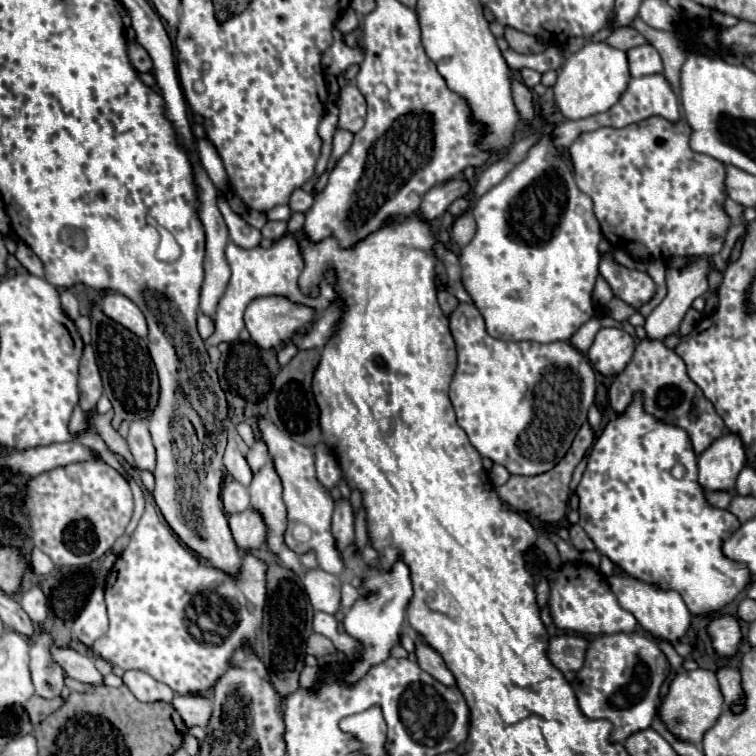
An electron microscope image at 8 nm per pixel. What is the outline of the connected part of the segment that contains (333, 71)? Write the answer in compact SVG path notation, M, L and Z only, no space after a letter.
M336 41L332 43L332 47L328 47L328 51L324 51L322 55L322 69L328 75L338 75L340 71L346 71L350 65L358 65L364 57L364 51L360 47L348 47L344 41Z

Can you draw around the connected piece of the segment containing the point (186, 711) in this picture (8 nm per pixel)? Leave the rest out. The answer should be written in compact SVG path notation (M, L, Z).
M174 695L172 707L180 713L188 727L206 727L208 719L212 717L212 701L206 695Z

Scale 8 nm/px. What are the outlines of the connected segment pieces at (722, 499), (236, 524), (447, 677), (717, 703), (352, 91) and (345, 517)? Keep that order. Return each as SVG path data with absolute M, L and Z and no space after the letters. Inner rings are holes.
M708 491L706 493L706 499L708 499L710 505L720 507L720 509L726 509L730 505L730 501L732 501L734 495L736 495L734 491Z
M252 509L236 513L236 515L228 515L228 525L236 541L236 547L240 551L248 553L248 551L256 551L258 547L262 547L266 527L260 515L256 515Z
M416 641L416 661L418 661L418 665L420 665L426 673L430 673L436 681L440 681L440 683L444 683L444 685L448 685L448 687L456 685L454 675L448 671L448 667L446 667L446 663L442 661L442 657L440 657L432 647L424 645L422 641Z
M694 669L694 671L680 671L674 681L670 683L668 695L660 705L660 717L672 731L672 735L698 745L704 733L718 721L720 713L724 711L724 697L720 693L718 679L710 669Z
M348 83L340 89L338 101L338 129L358 133L364 127L366 119L366 99L354 83Z
M340 499L334 507L332 535L336 541L336 549L340 553L354 541L354 517L352 517L350 501L346 501L346 499Z

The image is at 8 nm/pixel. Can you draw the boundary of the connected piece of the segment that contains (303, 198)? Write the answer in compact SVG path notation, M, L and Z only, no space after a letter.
M304 189L292 191L292 197L290 197L290 209L292 211L306 213L308 207L312 207L312 203L314 203L314 195L312 193L306 193Z

